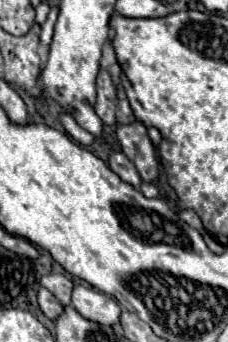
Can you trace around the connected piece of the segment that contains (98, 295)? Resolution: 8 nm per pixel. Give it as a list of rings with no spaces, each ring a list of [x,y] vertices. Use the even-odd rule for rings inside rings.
[[[85,286],[73,288],[73,308],[83,318],[103,324],[103,326],[117,324],[121,316],[121,308],[115,302],[115,298],[105,296],[103,292],[97,292],[95,288],[85,288]]]

